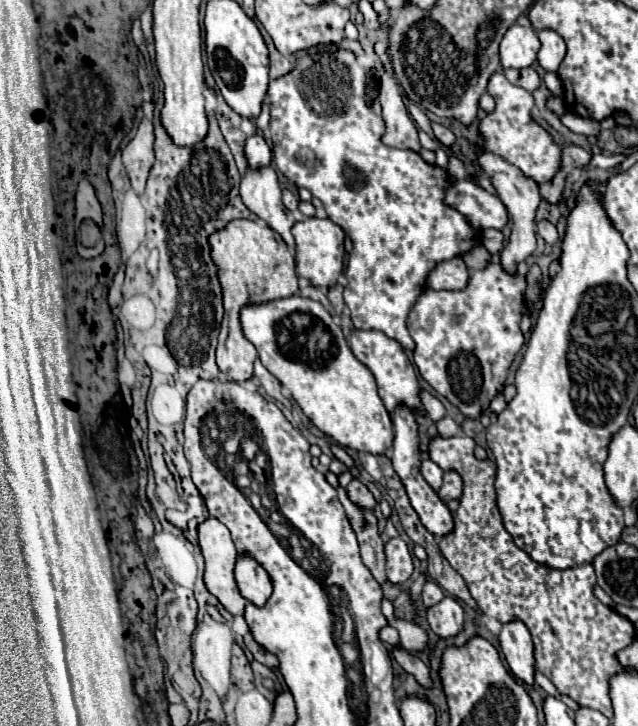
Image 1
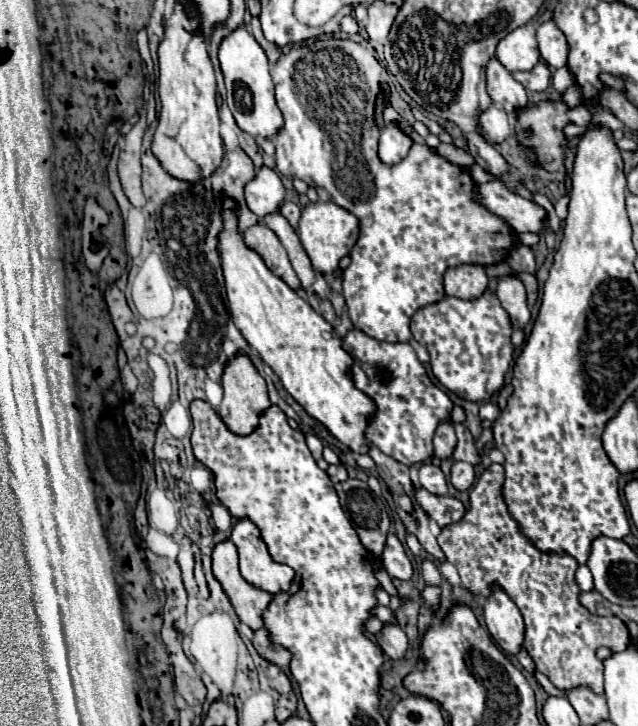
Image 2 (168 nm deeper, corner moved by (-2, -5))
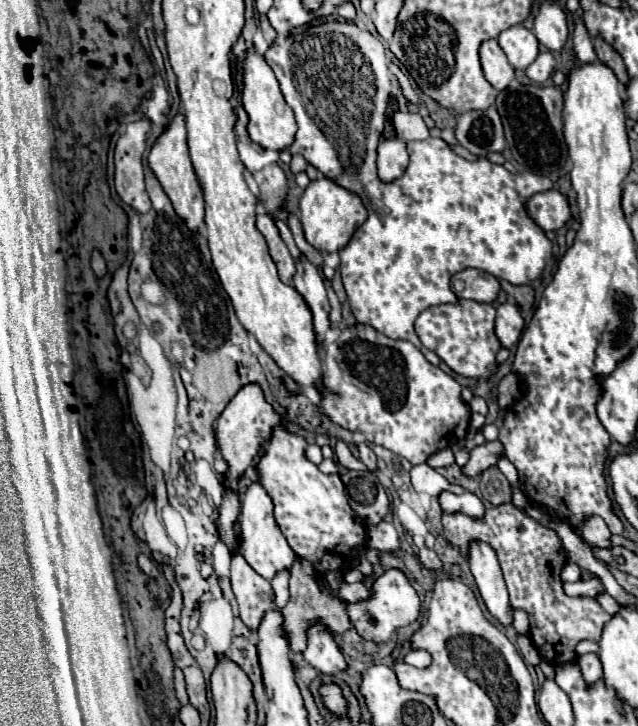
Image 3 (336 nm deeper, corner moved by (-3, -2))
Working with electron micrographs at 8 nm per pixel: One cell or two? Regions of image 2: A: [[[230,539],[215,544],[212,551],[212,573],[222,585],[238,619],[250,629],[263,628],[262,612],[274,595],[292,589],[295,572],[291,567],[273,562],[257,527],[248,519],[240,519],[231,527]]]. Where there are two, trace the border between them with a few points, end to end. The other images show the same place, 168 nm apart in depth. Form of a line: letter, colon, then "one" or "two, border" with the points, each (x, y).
A: two, border (230, 539), (238, 557), (239, 574), (252, 585), (273, 595)

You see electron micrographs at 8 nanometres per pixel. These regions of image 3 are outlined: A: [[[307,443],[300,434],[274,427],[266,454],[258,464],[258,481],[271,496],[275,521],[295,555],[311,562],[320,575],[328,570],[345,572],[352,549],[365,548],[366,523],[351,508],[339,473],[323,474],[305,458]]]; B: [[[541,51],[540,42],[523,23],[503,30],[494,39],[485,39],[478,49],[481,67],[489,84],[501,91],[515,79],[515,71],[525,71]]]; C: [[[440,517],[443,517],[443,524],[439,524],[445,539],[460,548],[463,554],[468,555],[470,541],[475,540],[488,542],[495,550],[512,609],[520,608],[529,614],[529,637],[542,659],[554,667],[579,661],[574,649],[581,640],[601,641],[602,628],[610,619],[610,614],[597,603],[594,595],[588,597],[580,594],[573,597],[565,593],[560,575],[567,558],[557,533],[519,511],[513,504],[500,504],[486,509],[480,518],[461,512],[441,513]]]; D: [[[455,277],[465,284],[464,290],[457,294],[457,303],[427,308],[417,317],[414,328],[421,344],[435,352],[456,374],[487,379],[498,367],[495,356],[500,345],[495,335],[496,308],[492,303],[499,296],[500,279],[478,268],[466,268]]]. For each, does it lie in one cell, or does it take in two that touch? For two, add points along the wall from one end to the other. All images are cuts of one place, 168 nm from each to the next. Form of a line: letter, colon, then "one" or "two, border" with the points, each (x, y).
A: one
B: two, border (496, 38), (508, 63), (514, 69)
C: one
D: two, border (458, 299), (474, 299), (491, 304)

